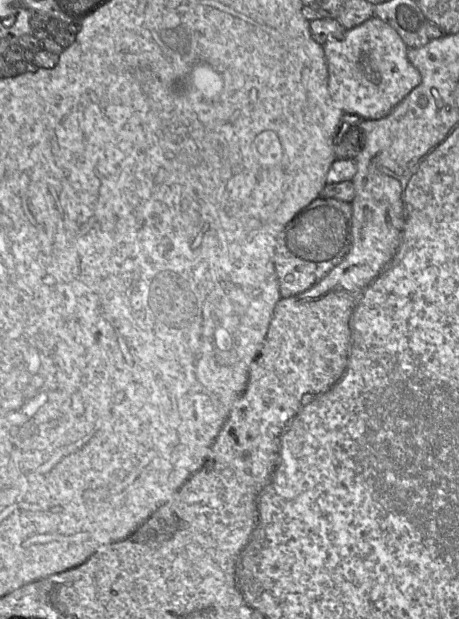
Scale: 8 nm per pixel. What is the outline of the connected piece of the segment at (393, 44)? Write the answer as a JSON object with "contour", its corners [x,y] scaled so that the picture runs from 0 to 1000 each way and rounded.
{"contour":[[[817,26],[756,48],[743,63],[715,65],[702,76],[715,110],[717,153],[749,186],[778,186],[797,194],[830,192],[915,134],[911,113],[887,94],[889,76],[852,42]]]}

